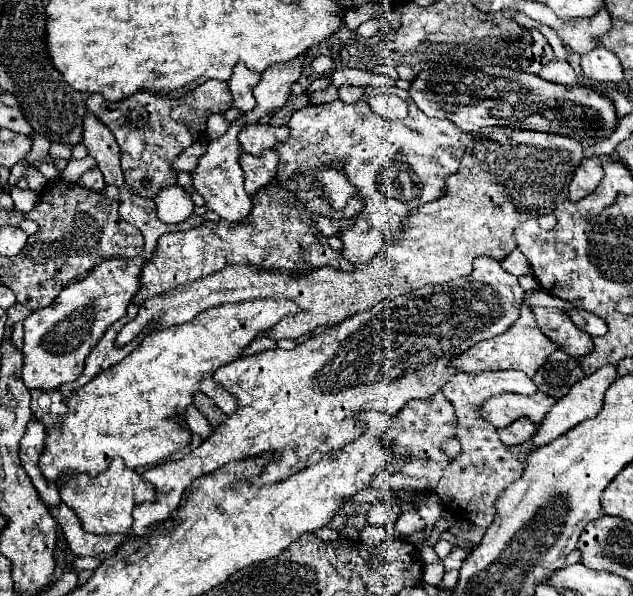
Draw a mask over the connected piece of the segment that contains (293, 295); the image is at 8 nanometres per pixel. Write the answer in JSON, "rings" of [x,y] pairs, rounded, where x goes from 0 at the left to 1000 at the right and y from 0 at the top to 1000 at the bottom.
{"rings":[[[769,216],[757,220],[738,243],[738,253],[728,267],[728,277],[722,290],[709,294],[703,304],[703,327],[690,337],[671,341],[637,367],[637,388],[618,401],[608,404],[602,421],[577,445],[558,445],[558,455],[539,455],[532,448],[504,448],[498,455],[488,455],[482,461],[453,461],[441,451],[415,451],[415,448],[384,448],[384,445],[359,445],[355,451],[327,461],[321,468],[292,475],[286,482],[276,482],[270,488],[261,488],[254,495],[245,495],[226,508],[216,532],[204,539],[185,562],[182,582],[201,579],[207,569],[213,569],[226,552],[232,552],[232,542],[245,539],[245,555],[264,552],[275,545],[286,545],[305,535],[305,525],[318,525],[330,515],[343,515],[352,508],[374,508],[374,505],[397,505],[397,502],[463,502],[472,512],[472,525],[447,532],[438,545],[431,545],[422,559],[415,555],[415,565],[425,569],[469,569],[482,559],[491,559],[501,549],[523,549],[532,545],[555,529],[567,522],[580,522],[589,512],[596,512],[605,502],[624,502],[637,492],[649,492],[671,478],[694,478],[716,471],[722,465],[738,465],[744,458],[747,435],[757,428],[779,431],[779,435],[798,435],[814,414],[814,384],[839,364],[855,364],[861,357],[870,357],[883,341],[896,334],[902,294],[908,290],[908,280],[921,267],[921,247],[915,237],[905,237],[889,227],[867,227],[852,220],[798,220],[798,216]]]}

